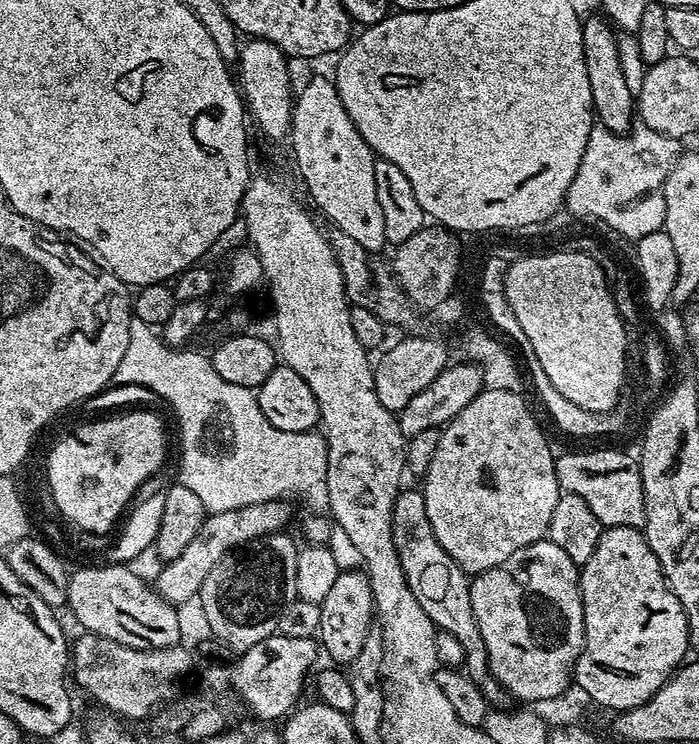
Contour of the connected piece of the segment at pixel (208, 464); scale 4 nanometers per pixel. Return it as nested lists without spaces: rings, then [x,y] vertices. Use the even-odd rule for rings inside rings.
[[[132,316],[129,325],[129,345],[126,346],[122,359],[118,362],[118,367],[114,370],[114,378],[111,385],[117,386],[142,386],[154,392],[158,397],[166,400],[171,404],[175,416],[178,418],[178,426],[180,428],[180,446],[182,454],[180,456],[180,476],[179,483],[186,486],[186,490],[190,490],[193,494],[198,494],[199,500],[202,501],[205,513],[211,514],[221,512],[222,510],[238,510],[238,506],[250,506],[257,500],[274,500],[277,498],[293,498],[292,496],[320,496],[327,497],[326,490],[326,466],[328,465],[328,443],[319,431],[310,432],[287,432],[286,430],[278,430],[274,426],[270,426],[266,416],[262,414],[261,408],[256,401],[255,393],[246,387],[234,386],[232,382],[226,382],[224,378],[218,377],[218,372],[214,370],[212,359],[209,355],[200,352],[194,352],[191,348],[175,348],[163,342],[163,339],[156,333],[155,329],[148,323],[143,322],[142,318]]]

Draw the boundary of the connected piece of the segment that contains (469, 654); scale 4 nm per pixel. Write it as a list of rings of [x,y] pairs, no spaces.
[[[401,490],[396,495],[392,533],[394,550],[398,550],[398,562],[402,562],[402,574],[406,574],[410,594],[414,594],[414,598],[418,598],[418,606],[426,610],[426,618],[430,618],[430,622],[434,622],[439,631],[452,635],[460,643],[464,655],[463,671],[476,683],[478,690],[482,690],[489,705],[507,705],[504,703],[509,703],[508,691],[497,682],[490,670],[486,642],[482,642],[482,630],[478,630],[474,606],[470,606],[469,577],[460,569],[458,562],[454,562],[454,558],[450,558],[450,554],[442,550],[438,538],[434,538],[430,518],[426,518],[426,498],[423,491]]]

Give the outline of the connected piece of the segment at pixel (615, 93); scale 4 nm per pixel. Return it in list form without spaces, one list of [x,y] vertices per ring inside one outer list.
[[[596,16],[590,17],[589,20],[587,17],[583,21],[584,29],[580,47],[584,52],[586,75],[590,78],[592,110],[603,131],[627,134],[632,131],[634,117],[637,115],[636,96],[630,90],[630,86],[626,86],[626,78],[622,78],[622,62],[618,62],[618,46],[616,45],[617,33],[607,19]]]

